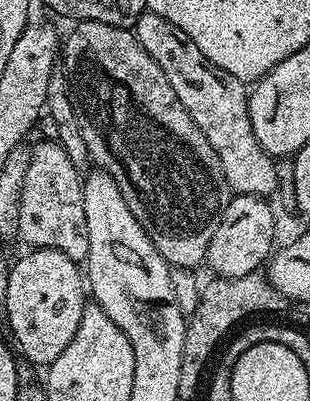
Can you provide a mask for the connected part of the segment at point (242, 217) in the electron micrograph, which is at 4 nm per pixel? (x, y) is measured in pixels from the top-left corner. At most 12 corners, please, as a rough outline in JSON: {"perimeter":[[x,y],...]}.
{"perimeter":[[235,194],[207,249],[220,278],[272,257],[267,198]]}

